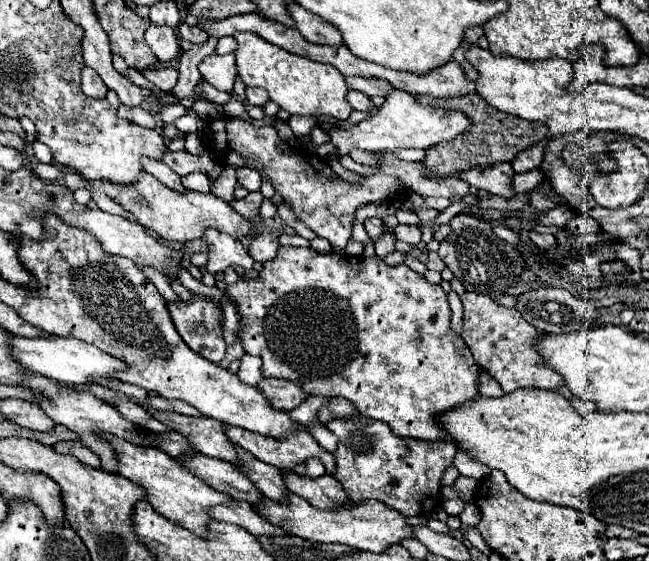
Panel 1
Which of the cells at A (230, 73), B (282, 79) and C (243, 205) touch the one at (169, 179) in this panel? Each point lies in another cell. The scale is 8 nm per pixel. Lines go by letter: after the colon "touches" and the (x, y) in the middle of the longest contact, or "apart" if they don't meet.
A: apart
B: apart
C: apart

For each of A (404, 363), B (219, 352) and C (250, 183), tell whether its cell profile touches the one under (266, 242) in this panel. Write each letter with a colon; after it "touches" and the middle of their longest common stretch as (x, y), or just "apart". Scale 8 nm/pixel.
A: touches (273, 258)
B: apart
C: apart

